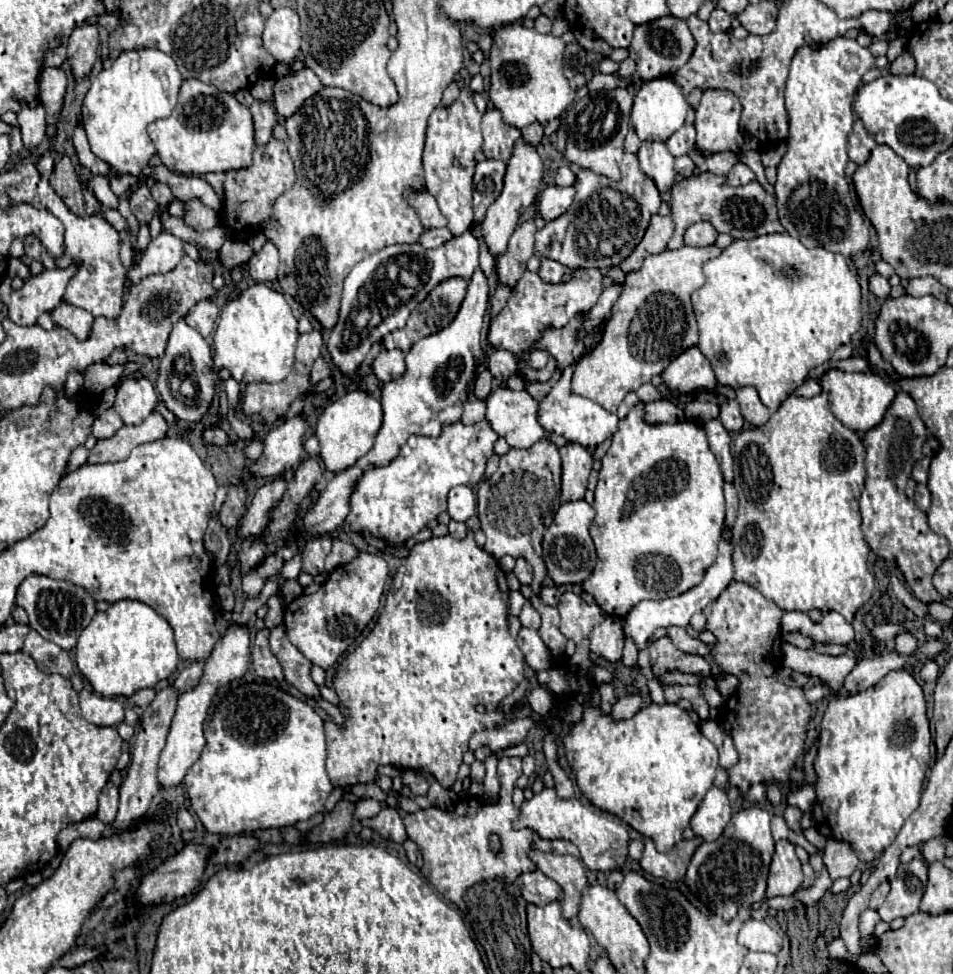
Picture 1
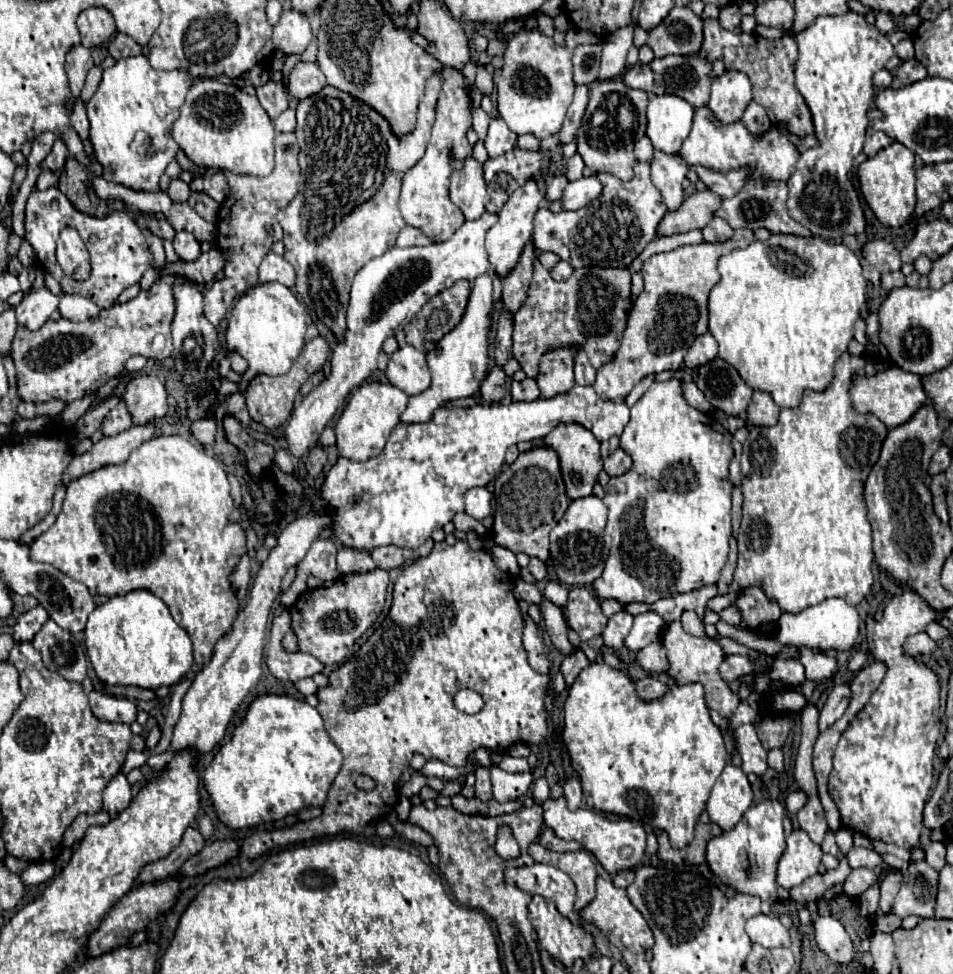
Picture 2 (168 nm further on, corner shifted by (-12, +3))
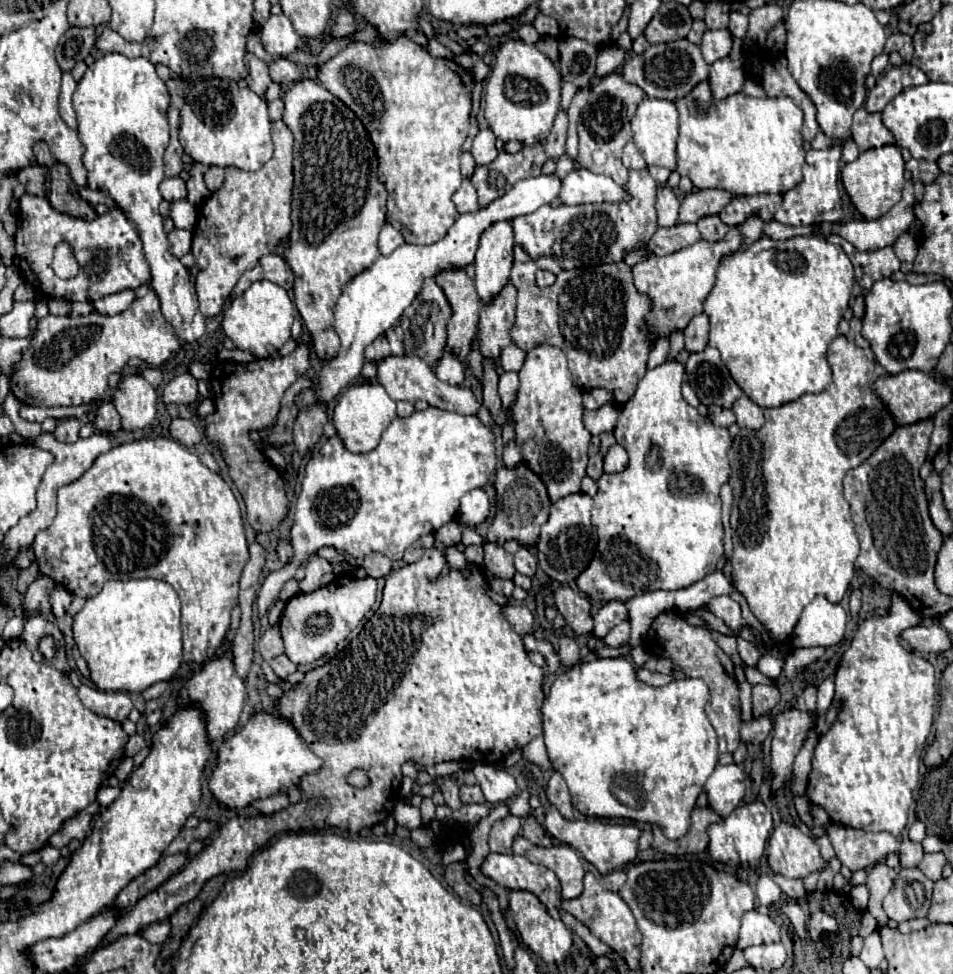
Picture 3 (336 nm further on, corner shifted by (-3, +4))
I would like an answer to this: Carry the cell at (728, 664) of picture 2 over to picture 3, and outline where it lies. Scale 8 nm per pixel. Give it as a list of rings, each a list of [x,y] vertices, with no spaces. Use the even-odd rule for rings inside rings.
[[[764,654],[760,660],[758,660],[758,664],[756,664],[756,668],[764,674],[764,676],[768,676],[768,678],[778,678],[778,674],[782,672],[782,658],[776,658],[776,656],[772,656],[772,654]]]

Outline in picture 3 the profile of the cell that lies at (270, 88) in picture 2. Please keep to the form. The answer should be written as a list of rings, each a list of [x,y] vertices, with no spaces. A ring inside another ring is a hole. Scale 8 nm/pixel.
[[[246,54],[244,64],[246,64],[246,72],[248,72],[248,76],[246,76],[248,88],[252,92],[256,92],[258,96],[266,98],[266,90],[272,84],[270,74],[268,74],[268,66],[262,60],[258,60],[256,56],[252,56],[252,54]]]

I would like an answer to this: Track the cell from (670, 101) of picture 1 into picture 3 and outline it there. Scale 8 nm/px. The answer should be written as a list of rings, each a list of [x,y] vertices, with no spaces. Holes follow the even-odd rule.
[[[644,98],[638,104],[638,110],[632,120],[634,144],[644,154],[648,166],[666,166],[670,170],[676,168],[676,140],[678,140],[678,110],[676,104],[670,100],[656,100]]]

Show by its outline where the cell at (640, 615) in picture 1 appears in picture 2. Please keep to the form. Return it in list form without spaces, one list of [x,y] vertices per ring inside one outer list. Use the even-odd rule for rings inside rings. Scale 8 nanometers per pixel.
[[[641,613],[635,617],[635,623],[625,637],[625,647],[631,651],[641,651],[649,643],[655,643],[661,639],[663,633],[663,619],[657,613]]]

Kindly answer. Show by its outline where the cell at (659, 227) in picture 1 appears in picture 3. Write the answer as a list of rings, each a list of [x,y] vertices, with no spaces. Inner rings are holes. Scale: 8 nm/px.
[[[698,190],[690,192],[680,204],[678,222],[698,222],[704,216],[720,214],[720,210],[734,198],[732,192],[726,190]]]

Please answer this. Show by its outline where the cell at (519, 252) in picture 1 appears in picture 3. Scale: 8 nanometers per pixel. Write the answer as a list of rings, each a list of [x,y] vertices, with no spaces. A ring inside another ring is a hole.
[[[506,284],[498,296],[494,296],[480,310],[478,322],[478,342],[482,356],[498,358],[502,348],[510,344],[510,328],[514,324],[514,308],[516,308],[518,290],[514,284]]]

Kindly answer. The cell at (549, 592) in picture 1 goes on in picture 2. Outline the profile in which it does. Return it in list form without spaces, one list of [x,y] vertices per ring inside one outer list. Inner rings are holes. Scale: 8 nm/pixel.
[[[551,581],[549,585],[547,585],[547,589],[545,589],[545,597],[551,601],[551,603],[555,603],[555,605],[559,605],[559,607],[565,607],[565,603],[567,603],[567,587],[563,587],[561,583],[555,583],[555,581]]]

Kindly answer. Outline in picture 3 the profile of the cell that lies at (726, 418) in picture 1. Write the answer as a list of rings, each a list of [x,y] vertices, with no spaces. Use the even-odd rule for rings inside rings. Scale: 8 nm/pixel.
[[[708,346],[704,352],[690,354],[686,360],[686,374],[692,390],[704,406],[718,404],[722,408],[732,408],[734,400],[742,396],[742,390],[732,380],[716,348]]]

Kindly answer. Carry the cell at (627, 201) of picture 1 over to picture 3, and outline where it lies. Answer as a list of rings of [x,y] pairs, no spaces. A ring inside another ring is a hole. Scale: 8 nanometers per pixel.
[[[648,168],[630,170],[626,192],[630,200],[620,204],[580,204],[580,206],[542,206],[532,214],[514,218],[514,240],[532,260],[552,256],[562,268],[582,268],[622,262],[628,252],[642,248],[656,232],[656,180]]]

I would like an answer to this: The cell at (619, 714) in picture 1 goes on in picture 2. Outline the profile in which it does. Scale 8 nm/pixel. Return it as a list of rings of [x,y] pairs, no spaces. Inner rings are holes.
[[[647,675],[645,679],[639,679],[637,683],[637,695],[641,697],[641,699],[645,699],[645,701],[653,701],[653,699],[659,699],[659,697],[663,697],[665,693],[667,693],[667,685],[665,683],[661,683],[657,677],[653,677],[653,675]]]

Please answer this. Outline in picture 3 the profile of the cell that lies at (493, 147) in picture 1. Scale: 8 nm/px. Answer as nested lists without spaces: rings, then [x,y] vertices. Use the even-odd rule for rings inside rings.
[[[484,128],[484,130],[478,132],[478,136],[474,138],[474,146],[470,150],[478,166],[490,164],[498,156],[498,150],[496,150],[494,142],[496,142],[496,136],[490,128]]]

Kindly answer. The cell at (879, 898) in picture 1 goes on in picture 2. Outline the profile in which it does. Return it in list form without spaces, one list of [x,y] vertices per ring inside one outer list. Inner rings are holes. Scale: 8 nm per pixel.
[[[891,871],[883,881],[881,881],[881,899],[879,899],[879,907],[883,913],[891,911],[895,893],[901,887],[901,873],[899,871]]]

